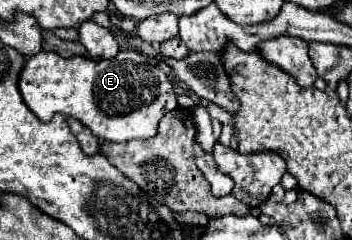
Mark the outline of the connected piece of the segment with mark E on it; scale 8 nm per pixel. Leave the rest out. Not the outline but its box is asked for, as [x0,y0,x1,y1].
[20,50,176,142]

